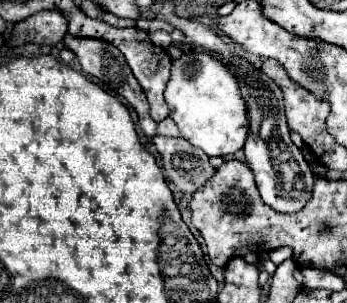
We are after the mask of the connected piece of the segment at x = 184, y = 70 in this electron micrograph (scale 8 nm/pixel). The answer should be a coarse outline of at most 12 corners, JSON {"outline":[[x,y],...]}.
{"outline":[[173,60],[165,102],[181,136],[225,158],[249,130],[233,72]]}

